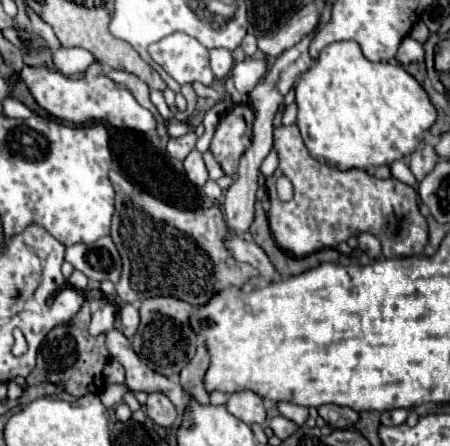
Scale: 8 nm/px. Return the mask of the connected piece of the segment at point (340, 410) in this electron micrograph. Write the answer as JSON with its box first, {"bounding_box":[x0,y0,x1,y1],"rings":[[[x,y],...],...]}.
{"bounding_box":[319,405,359,429],"rings":[[[323,405],[319,407],[319,415],[333,427],[333,429],[349,429],[359,421],[359,413],[349,407],[339,405]]]}

